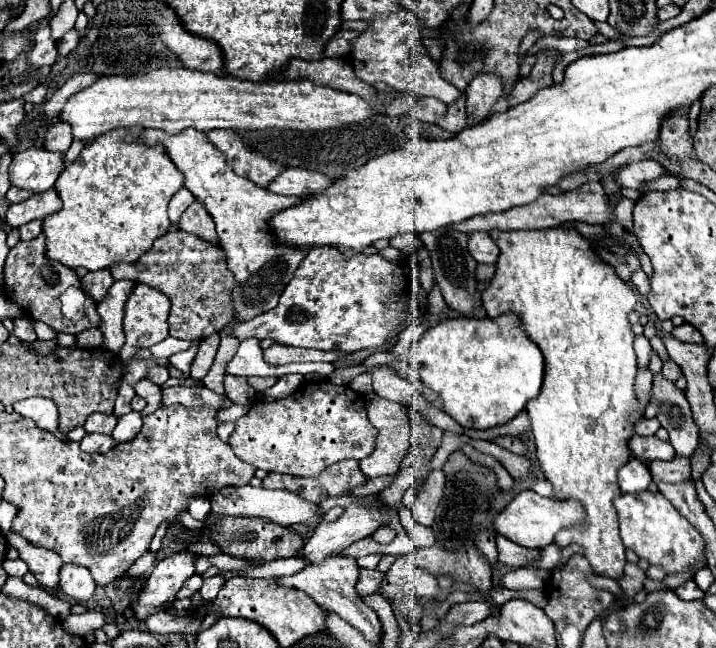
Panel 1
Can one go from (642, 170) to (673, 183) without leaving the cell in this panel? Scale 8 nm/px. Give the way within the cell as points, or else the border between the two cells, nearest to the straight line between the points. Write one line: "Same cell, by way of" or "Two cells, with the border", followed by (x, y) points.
Two cells, with the border (640, 190), (645, 185), (647, 185), (647, 183), (655, 181), (655, 179), (659, 179), (659, 177), (663, 177), (663, 175), (668, 175), (669, 173)

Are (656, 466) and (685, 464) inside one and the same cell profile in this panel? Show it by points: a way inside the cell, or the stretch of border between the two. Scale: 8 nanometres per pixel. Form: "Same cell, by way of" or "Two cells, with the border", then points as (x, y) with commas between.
Same cell, by way of (670, 466)

